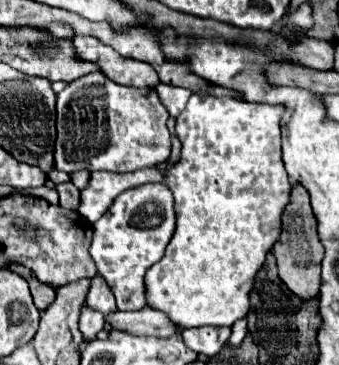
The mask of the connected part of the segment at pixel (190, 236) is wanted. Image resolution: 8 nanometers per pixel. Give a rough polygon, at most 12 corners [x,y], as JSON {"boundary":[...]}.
{"boundary":[[188,100],[180,162],[94,172],[78,214],[160,182],[146,306],[232,326],[280,234],[284,108]]}

